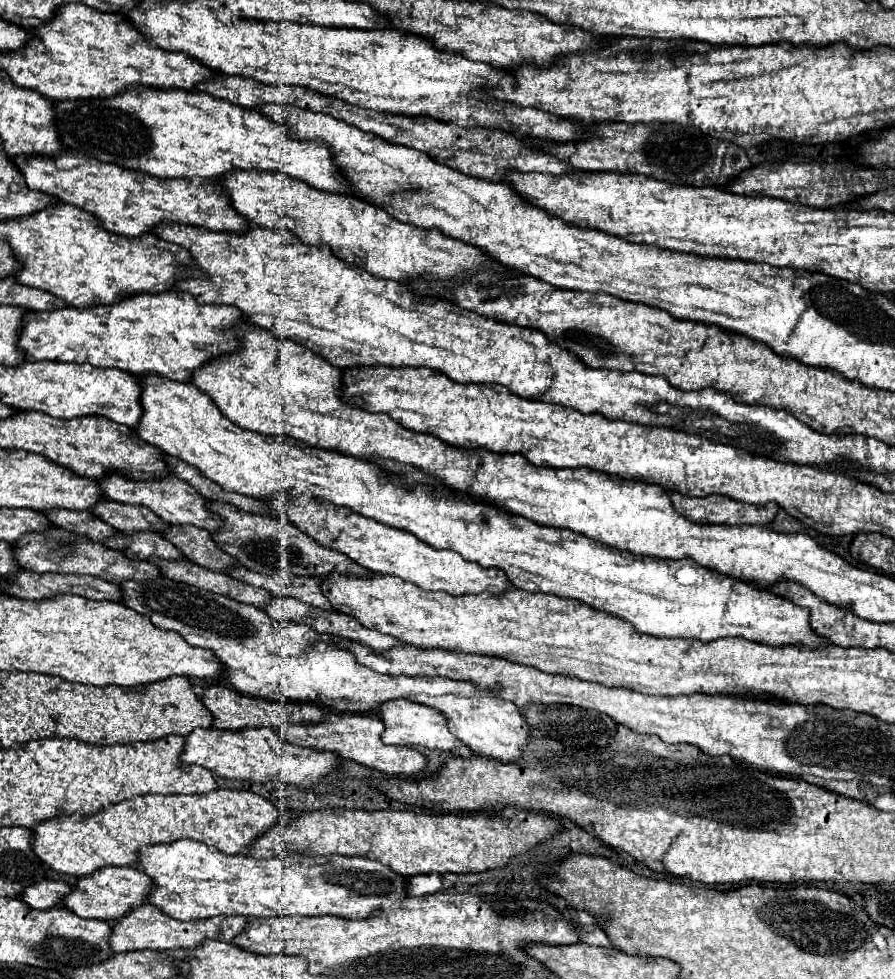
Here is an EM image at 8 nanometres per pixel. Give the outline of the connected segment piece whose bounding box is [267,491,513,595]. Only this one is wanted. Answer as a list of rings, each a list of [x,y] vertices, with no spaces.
[[[287,491],[287,495],[271,495],[267,503],[273,513],[291,519],[295,527],[299,527],[305,535],[311,535],[311,539],[319,541],[323,547],[347,555],[357,565],[373,573],[397,575],[421,589],[445,591],[449,595],[475,595],[483,591],[501,593],[513,587],[501,569],[485,569],[479,563],[465,561],[455,551],[433,549],[427,543],[419,541],[413,533],[383,525],[375,519],[361,517],[349,507],[339,507],[311,495],[291,495],[291,491]]]

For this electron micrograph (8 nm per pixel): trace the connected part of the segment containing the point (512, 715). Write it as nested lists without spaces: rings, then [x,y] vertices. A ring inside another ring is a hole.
[[[415,695],[411,697],[415,703],[427,705],[437,709],[439,713],[445,715],[449,731],[463,743],[467,745],[473,753],[491,757],[503,763],[511,763],[519,759],[521,749],[527,745],[527,735],[529,727],[525,719],[519,715],[519,709],[503,701],[499,697],[479,697],[479,699],[463,699],[455,695],[443,695],[443,697],[429,697],[429,695]]]

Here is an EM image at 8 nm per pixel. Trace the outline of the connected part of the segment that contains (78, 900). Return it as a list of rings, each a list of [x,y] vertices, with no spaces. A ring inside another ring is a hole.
[[[103,867],[87,877],[79,877],[69,895],[63,899],[63,907],[85,919],[115,921],[119,915],[123,917],[131,907],[145,903],[147,891],[151,891],[151,879],[143,871],[135,867]]]

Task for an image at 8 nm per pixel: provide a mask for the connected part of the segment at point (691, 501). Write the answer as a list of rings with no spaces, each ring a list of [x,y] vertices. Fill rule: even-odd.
[[[673,491],[667,495],[679,515],[699,525],[769,525],[779,511],[775,503],[747,505],[725,495],[687,497]]]

